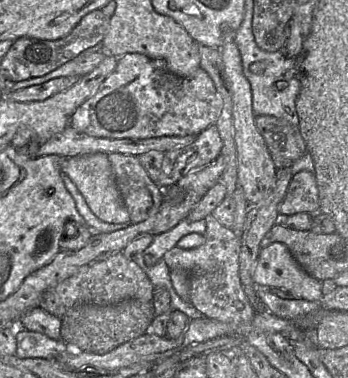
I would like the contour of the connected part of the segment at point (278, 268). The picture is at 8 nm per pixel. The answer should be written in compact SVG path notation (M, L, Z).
M279 242L260 249L252 280L256 285L281 288L295 299L320 302L323 296L322 281L308 274Z

